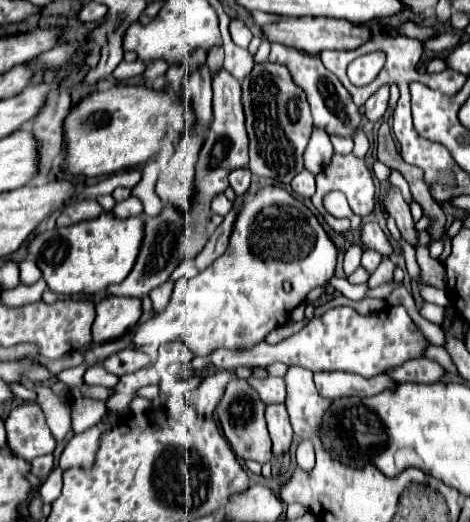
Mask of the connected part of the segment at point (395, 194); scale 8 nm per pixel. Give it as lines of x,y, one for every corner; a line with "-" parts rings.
390,186
390,188
386,190
386,196
384,196
382,204
384,204
386,214
392,216
392,218
396,220
396,224
398,224
402,236
404,236
410,244
416,246
416,230
414,230
414,222
412,222
412,216
410,216
410,208
408,208
408,204
406,204
406,200
402,198
400,188

